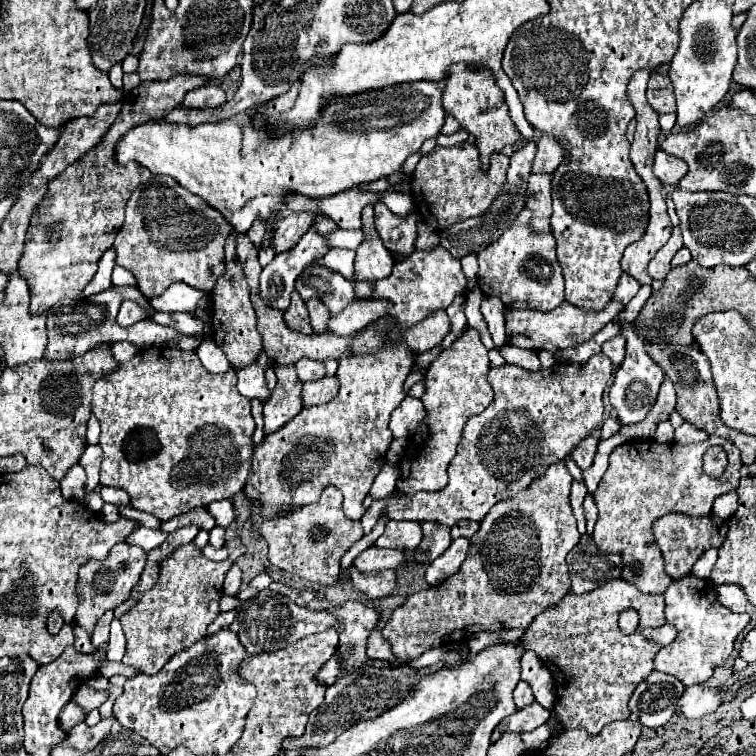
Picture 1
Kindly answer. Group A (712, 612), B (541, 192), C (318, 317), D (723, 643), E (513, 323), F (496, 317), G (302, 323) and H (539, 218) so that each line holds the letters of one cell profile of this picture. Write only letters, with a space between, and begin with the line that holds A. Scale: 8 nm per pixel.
A D
B H
C
E
F
G

